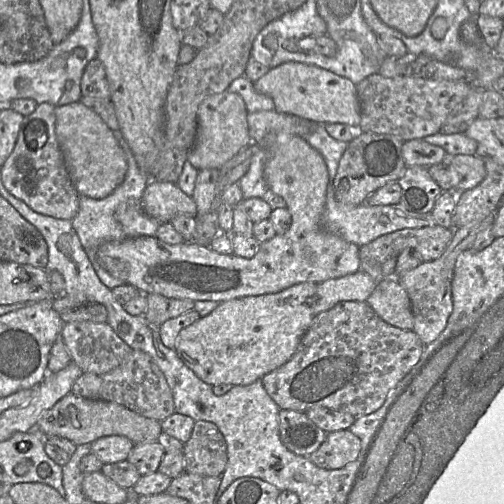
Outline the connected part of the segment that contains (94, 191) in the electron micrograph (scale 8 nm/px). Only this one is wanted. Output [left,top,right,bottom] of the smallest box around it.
[55,102,128,199]

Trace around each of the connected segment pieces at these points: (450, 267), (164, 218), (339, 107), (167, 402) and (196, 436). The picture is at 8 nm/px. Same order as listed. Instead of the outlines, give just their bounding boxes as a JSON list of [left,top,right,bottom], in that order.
[[400,213,494,346],[140,181,197,223],[253,62,360,130],[71,350,175,422],[184,421,228,476]]

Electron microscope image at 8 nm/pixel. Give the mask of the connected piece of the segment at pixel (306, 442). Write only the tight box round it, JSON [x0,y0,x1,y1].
[279,409,328,457]

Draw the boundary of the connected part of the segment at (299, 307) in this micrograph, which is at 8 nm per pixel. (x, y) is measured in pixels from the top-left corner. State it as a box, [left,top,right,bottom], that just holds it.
[175,282,318,386]

